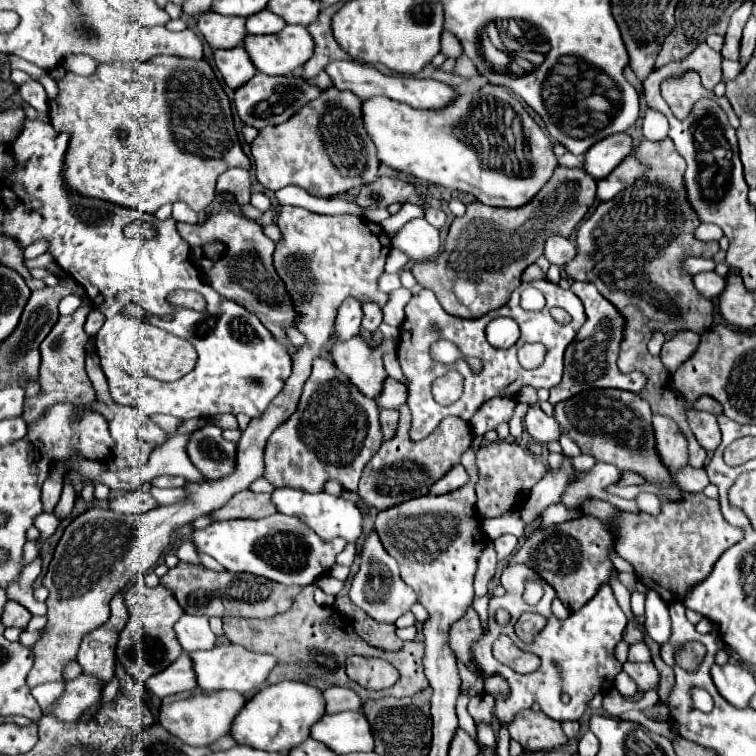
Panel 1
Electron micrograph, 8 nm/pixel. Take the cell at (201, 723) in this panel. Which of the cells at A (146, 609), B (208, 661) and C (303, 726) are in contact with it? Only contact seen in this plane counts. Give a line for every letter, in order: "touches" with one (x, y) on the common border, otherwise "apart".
A: apart
B: touches (222, 689)
C: touches (237, 714)

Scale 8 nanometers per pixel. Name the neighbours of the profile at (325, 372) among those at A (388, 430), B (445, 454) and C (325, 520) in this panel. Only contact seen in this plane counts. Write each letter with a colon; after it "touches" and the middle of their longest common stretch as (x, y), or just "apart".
A: touches (380, 425)
B: touches (365, 466)
C: touches (297, 489)

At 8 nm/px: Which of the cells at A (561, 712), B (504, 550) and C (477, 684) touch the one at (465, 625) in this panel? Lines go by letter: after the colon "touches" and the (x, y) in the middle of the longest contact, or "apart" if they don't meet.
A: touches (471, 648)
B: apart
C: touches (464, 662)

